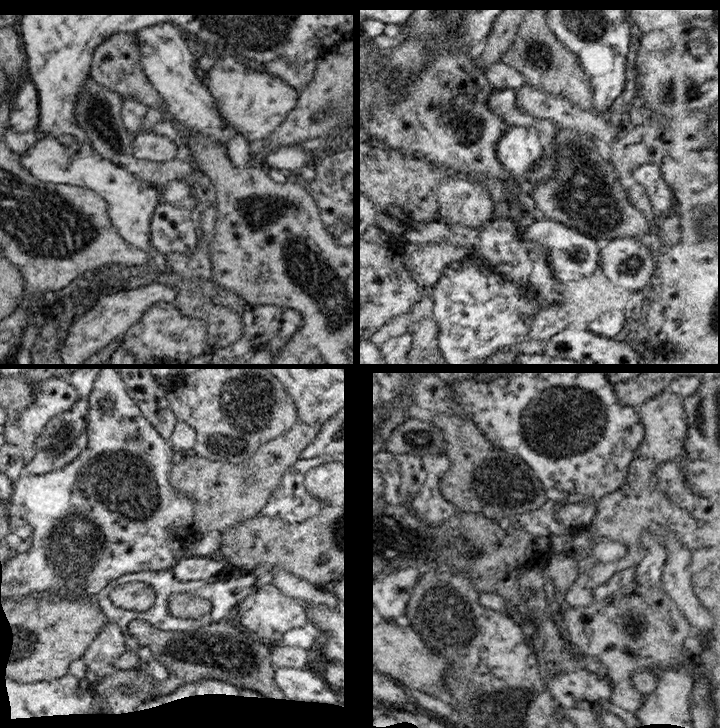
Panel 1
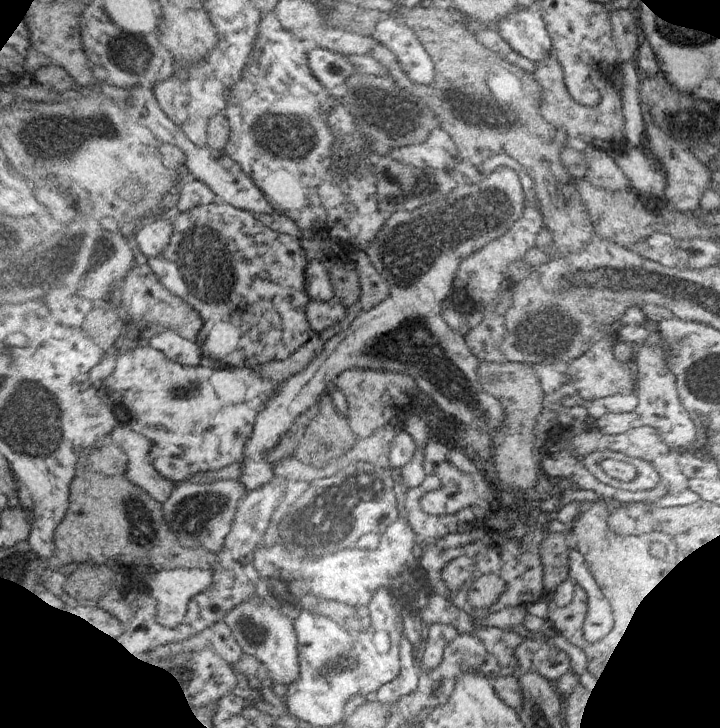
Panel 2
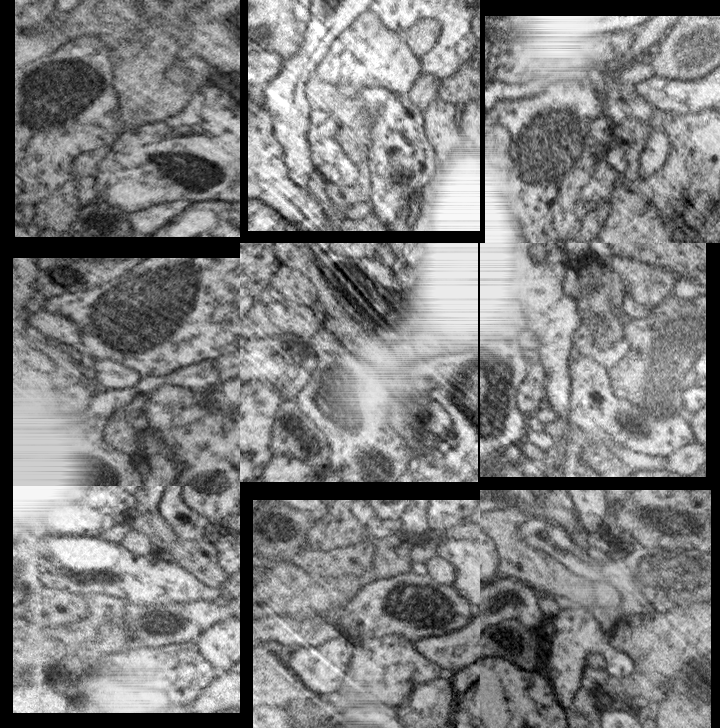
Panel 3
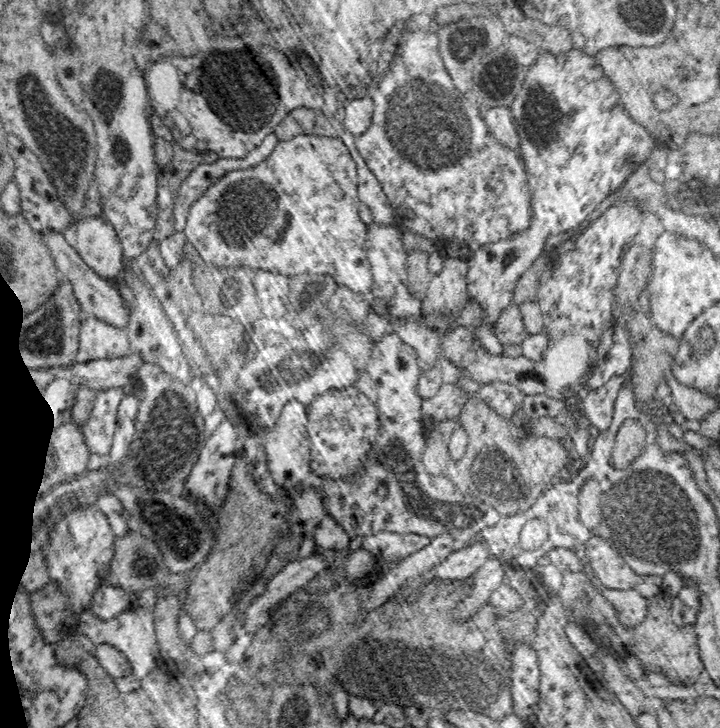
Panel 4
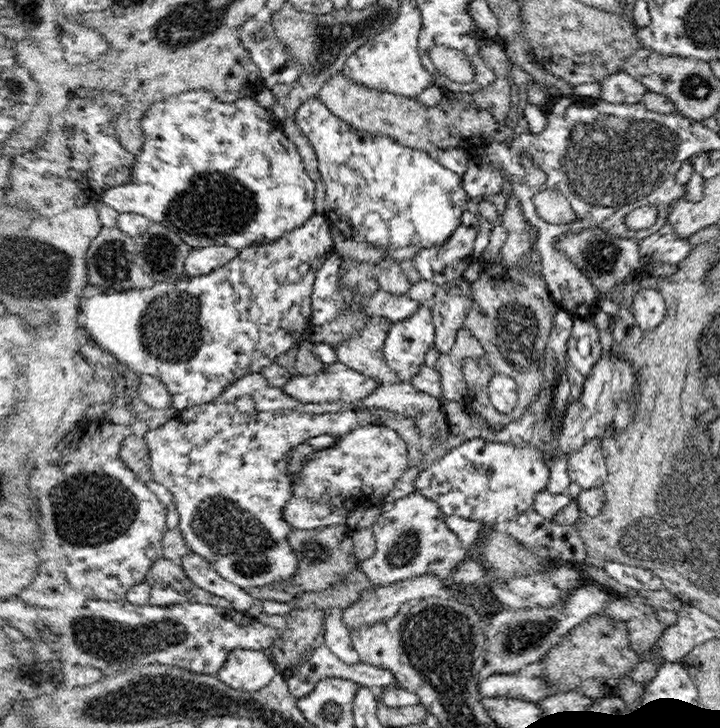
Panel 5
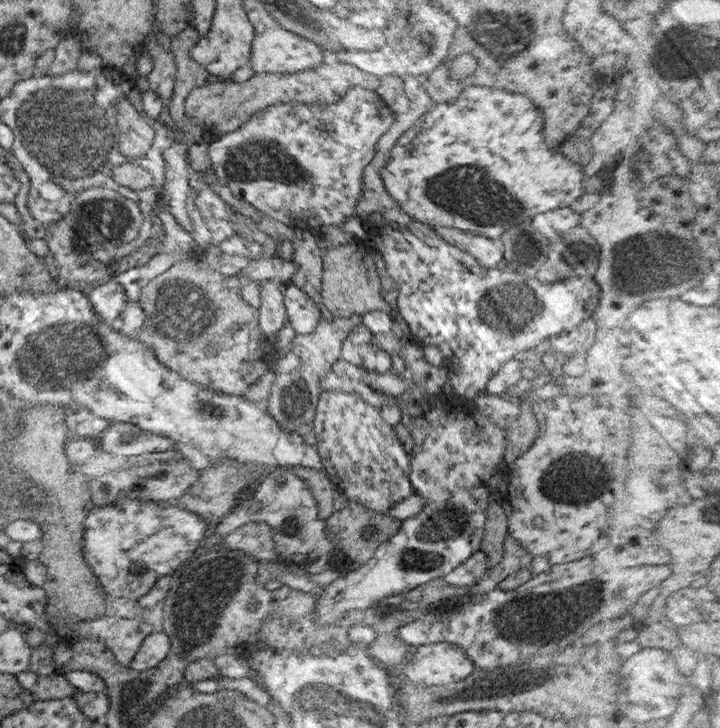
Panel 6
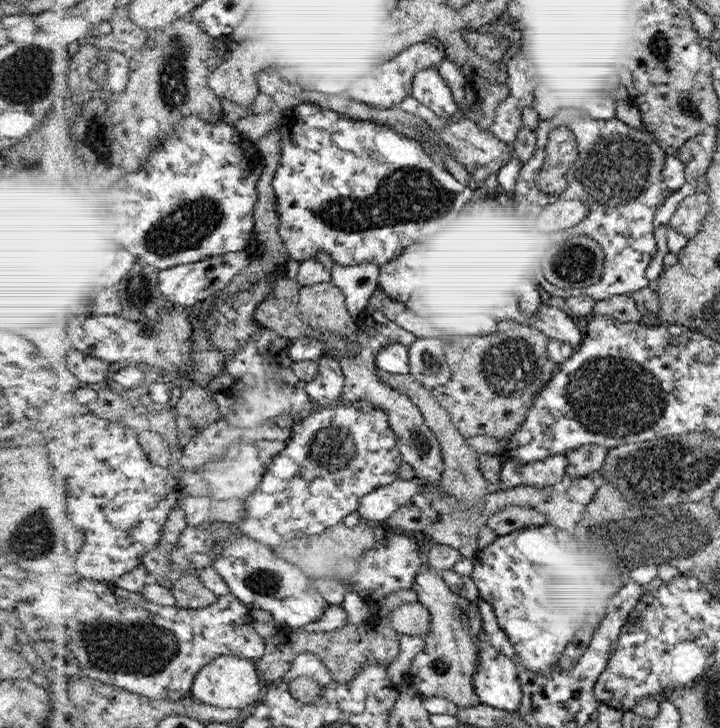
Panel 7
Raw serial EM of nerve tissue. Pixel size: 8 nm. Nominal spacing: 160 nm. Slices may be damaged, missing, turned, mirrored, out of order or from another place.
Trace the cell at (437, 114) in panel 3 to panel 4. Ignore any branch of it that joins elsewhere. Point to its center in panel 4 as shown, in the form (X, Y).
(598, 408)

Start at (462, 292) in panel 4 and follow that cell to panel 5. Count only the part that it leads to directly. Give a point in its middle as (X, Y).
(365, 354)

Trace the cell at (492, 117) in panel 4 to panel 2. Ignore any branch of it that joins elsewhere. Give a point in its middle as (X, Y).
(180, 349)

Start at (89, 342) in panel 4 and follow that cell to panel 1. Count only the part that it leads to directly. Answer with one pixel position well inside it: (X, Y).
(388, 592)

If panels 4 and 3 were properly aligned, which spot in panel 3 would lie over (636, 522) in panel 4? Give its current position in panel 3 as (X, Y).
(555, 158)

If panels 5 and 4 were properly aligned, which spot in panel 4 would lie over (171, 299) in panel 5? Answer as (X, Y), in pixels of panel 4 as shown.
(446, 101)

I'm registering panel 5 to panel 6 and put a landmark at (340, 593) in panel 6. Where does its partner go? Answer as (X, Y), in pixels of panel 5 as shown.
(330, 611)

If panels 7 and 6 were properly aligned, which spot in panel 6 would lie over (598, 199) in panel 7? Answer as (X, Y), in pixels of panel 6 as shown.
(82, 161)

